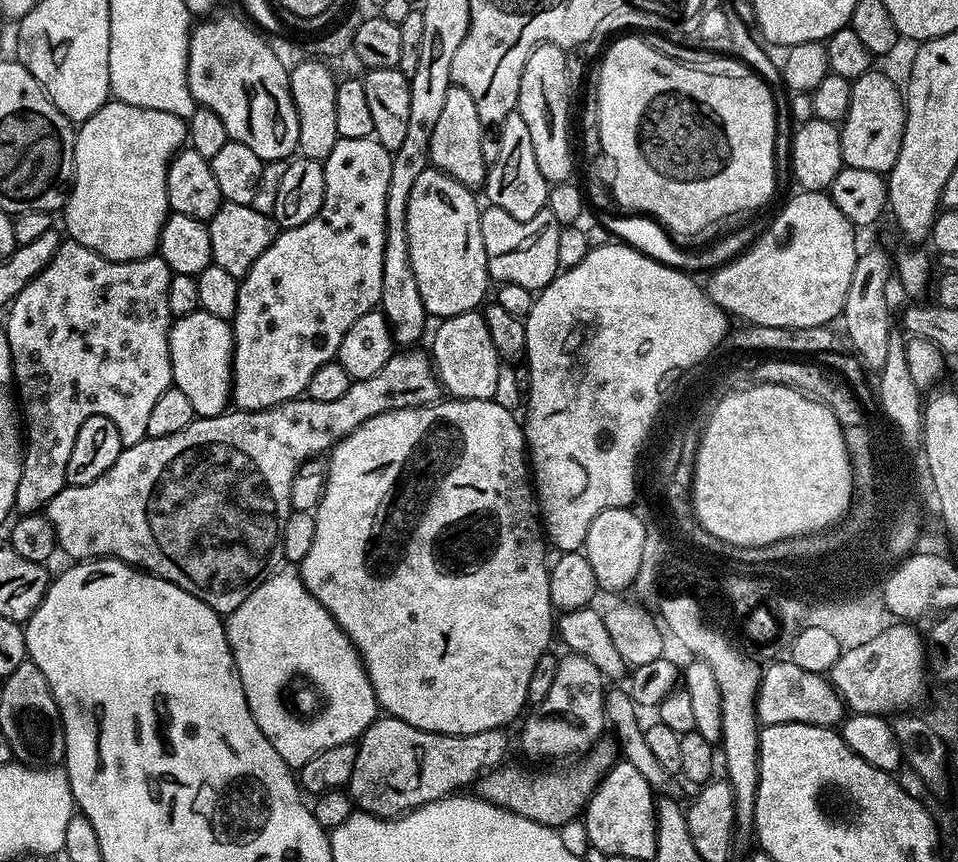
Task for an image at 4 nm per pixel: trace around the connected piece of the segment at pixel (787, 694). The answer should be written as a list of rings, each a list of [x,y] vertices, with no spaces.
[[[777,658],[765,665],[766,670],[761,671],[756,692],[757,719],[763,724],[781,724],[782,722],[798,721],[808,725],[822,725],[835,727],[839,725],[846,714],[846,705],[839,692],[832,687],[831,681],[821,673],[802,670],[790,658]]]

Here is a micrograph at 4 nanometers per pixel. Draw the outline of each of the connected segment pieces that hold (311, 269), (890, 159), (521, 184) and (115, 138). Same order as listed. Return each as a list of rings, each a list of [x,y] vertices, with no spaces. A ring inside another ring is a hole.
[[[372,136],[362,138],[339,137],[329,154],[322,161],[324,169],[324,201],[315,216],[310,217],[304,224],[293,228],[285,228],[277,231],[274,242],[262,250],[262,254],[250,266],[250,270],[240,280],[238,290],[238,306],[230,321],[234,351],[232,354],[232,390],[231,399],[239,409],[263,409],[270,408],[281,403],[284,396],[284,379],[296,368],[296,363],[304,356],[304,351],[315,340],[331,340],[336,342],[352,323],[367,312],[373,311],[380,303],[380,295],[384,289],[384,241],[388,224],[388,187],[392,184],[392,160],[393,153],[384,149]]]
[[[875,70],[862,73],[851,81],[850,86],[852,93],[848,96],[848,108],[846,104],[846,111],[842,116],[844,124],[839,125],[844,163],[850,168],[888,174],[902,146],[905,97],[901,89],[900,92],[896,89],[896,84],[890,77]]]
[[[513,114],[507,118],[506,126],[508,133],[500,140],[500,153],[487,169],[482,191],[488,195],[487,203],[491,207],[506,210],[506,214],[519,220],[529,220],[545,211],[550,185],[548,180],[542,178],[538,162],[534,162],[534,146],[530,146],[526,122],[522,122],[520,115]]]
[[[112,98],[99,105],[77,128],[80,129],[76,132],[76,141],[73,142],[72,148],[70,144],[70,156],[72,152],[72,189],[69,190],[68,201],[64,204],[64,224],[68,227],[69,234],[72,235],[69,237],[75,243],[86,246],[90,250],[99,253],[100,256],[106,257],[107,260],[137,260],[143,256],[153,255],[160,243],[160,231],[170,212],[168,206],[168,165],[172,163],[173,156],[185,147],[188,139],[188,125],[185,117],[175,116],[174,113],[166,110],[152,110],[142,106],[134,106]]]

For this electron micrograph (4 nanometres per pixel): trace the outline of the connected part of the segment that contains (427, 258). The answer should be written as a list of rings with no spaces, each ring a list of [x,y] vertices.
[[[431,166],[425,168],[425,172],[417,174],[416,181],[408,192],[408,205],[404,208],[402,231],[404,239],[408,241],[406,259],[412,267],[412,276],[416,279],[424,311],[429,317],[443,318],[479,309],[485,299],[484,291],[487,290],[488,284],[490,285],[480,234],[482,208],[481,205],[476,205],[476,200],[472,197],[473,189],[469,185],[458,182],[439,168]]]

